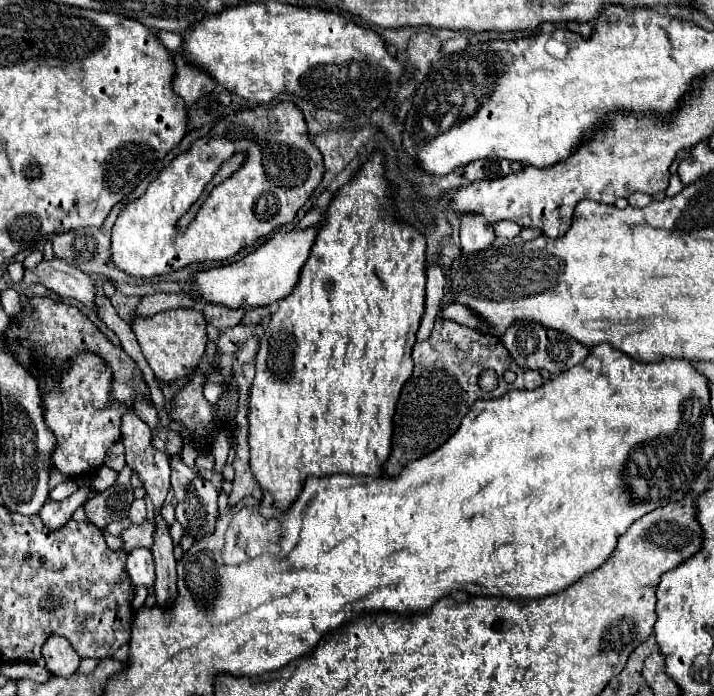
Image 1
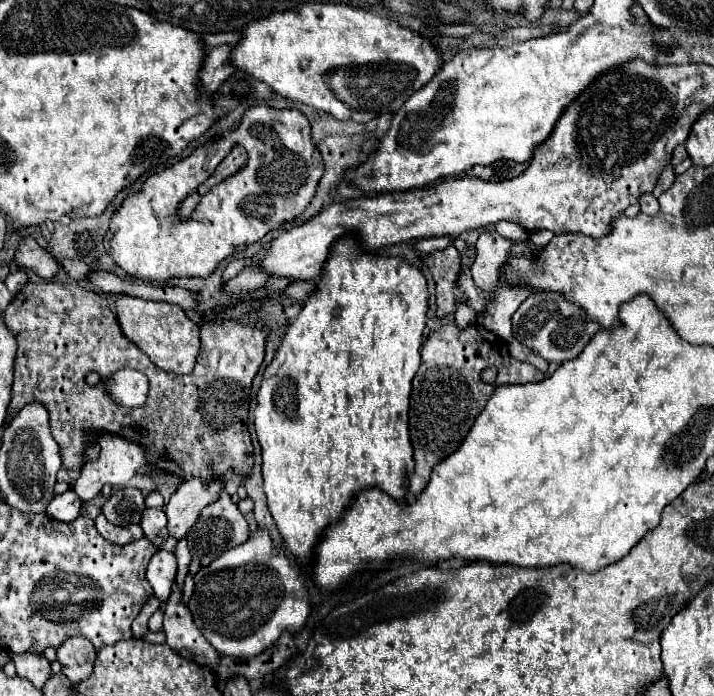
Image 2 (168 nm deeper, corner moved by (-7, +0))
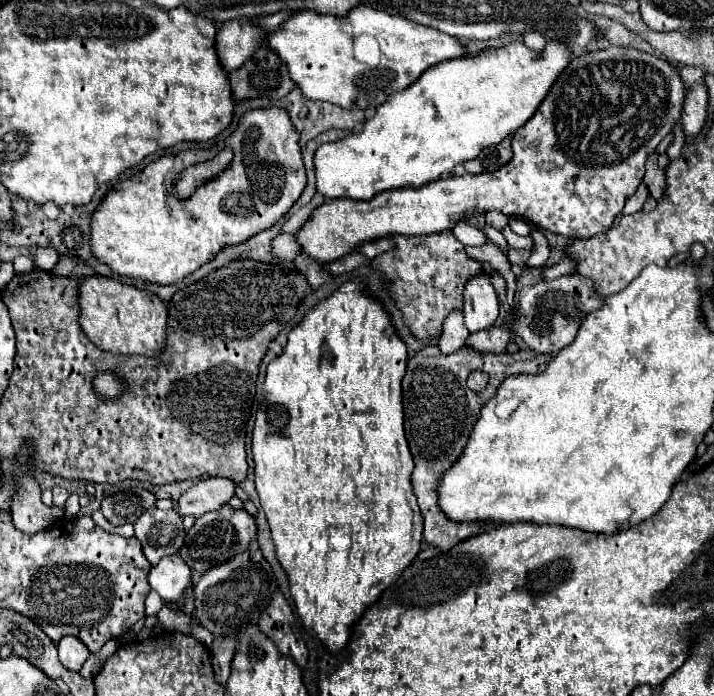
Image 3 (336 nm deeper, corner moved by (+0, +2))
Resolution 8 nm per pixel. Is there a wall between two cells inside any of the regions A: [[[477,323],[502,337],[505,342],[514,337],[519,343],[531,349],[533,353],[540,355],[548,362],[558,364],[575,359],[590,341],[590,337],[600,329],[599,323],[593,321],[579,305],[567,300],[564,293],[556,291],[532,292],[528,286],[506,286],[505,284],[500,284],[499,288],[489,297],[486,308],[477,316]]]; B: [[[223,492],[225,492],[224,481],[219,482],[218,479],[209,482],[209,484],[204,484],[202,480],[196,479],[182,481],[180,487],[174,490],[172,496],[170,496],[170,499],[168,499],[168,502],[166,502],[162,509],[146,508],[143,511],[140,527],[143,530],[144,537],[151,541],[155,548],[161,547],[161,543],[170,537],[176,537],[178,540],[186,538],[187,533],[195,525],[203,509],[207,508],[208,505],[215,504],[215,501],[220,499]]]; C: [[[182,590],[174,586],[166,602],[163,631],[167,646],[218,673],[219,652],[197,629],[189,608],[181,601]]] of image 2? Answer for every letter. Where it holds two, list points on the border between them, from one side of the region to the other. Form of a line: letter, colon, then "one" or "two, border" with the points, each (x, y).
A: two, border (531, 291), (511, 315), (511, 334), (513, 336)
B: two, border (162, 509), (166, 514), (167, 527), (172, 536)
C: one

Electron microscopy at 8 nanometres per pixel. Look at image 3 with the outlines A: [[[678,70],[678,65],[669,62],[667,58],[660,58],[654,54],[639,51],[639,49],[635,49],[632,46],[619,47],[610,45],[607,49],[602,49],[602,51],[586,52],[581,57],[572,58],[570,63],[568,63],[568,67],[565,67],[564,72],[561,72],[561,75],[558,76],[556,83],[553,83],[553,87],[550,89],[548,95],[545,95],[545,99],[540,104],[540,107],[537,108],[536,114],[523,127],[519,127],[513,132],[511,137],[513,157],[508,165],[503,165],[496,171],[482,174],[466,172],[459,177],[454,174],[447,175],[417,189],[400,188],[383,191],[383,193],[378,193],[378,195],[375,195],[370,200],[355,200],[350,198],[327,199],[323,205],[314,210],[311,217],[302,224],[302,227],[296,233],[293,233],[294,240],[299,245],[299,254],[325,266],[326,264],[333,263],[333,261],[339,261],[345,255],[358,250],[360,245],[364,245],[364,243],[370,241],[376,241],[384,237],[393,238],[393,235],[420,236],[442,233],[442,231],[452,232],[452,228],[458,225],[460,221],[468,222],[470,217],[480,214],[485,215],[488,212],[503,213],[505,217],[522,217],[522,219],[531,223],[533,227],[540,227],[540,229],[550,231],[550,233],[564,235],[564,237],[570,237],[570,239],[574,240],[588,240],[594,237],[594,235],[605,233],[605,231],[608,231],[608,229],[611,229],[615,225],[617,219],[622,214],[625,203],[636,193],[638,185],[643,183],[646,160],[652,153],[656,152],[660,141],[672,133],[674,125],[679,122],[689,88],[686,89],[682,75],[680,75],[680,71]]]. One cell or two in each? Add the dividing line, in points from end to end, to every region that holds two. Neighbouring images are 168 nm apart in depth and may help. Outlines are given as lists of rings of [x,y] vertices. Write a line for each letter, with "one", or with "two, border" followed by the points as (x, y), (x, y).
A: one

